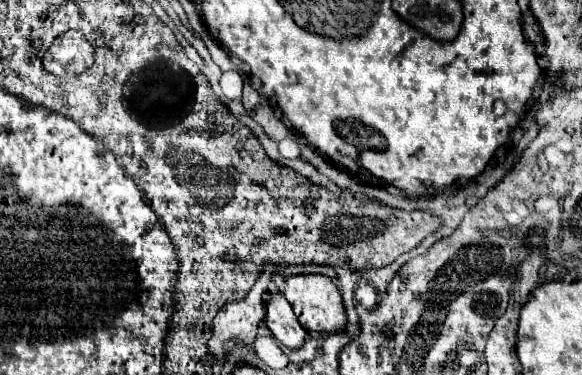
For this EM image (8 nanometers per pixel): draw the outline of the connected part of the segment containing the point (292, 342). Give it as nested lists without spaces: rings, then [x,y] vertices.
[[[272,291],[266,301],[266,325],[272,335],[290,349],[296,349],[304,341],[304,327],[300,327],[292,305],[282,297],[280,291]]]

